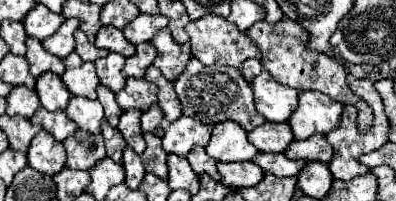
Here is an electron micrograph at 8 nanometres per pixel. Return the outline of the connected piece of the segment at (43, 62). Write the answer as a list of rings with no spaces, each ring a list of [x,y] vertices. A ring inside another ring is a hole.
[[[28,37],[26,45],[28,45],[28,51],[26,51],[24,57],[26,57],[28,65],[30,65],[30,75],[32,77],[38,77],[38,75],[42,75],[46,71],[52,71],[56,75],[62,75],[64,73],[64,61],[58,59],[58,57],[54,57],[54,55],[50,55],[42,47],[42,43],[38,39]]]

